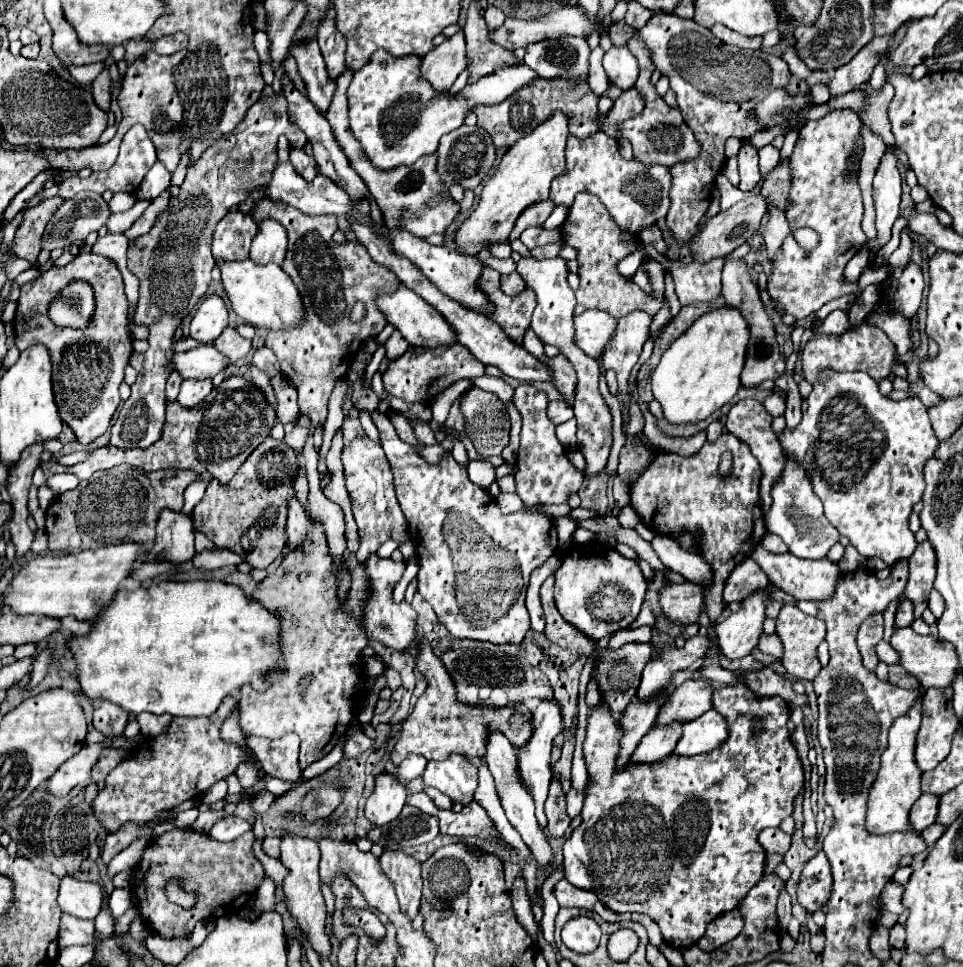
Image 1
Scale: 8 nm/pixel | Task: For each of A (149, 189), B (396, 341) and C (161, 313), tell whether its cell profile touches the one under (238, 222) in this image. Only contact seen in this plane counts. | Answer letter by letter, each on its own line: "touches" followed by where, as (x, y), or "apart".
A: apart
B: apart
C: touches (212, 238)

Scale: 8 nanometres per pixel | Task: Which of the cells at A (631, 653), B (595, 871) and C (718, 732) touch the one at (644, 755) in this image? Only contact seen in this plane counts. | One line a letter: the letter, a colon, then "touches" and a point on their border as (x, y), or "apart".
A: apart
B: touches (650, 763)
C: touches (678, 739)

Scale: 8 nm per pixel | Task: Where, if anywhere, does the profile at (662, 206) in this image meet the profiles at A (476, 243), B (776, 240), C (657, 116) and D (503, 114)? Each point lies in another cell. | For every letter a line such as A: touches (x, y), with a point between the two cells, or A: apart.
A: touches (565, 166)
B: apart
C: touches (651, 164)
D: touches (580, 137)

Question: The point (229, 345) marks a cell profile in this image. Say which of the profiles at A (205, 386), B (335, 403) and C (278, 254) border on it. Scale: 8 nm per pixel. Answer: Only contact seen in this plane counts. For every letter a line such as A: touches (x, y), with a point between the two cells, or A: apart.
A: apart
B: apart
C: apart

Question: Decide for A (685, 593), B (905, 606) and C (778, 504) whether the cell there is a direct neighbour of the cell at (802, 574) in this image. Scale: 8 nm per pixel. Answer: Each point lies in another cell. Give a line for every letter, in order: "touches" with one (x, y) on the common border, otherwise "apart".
A: touches (753, 550)
B: apart
C: touches (804, 557)

